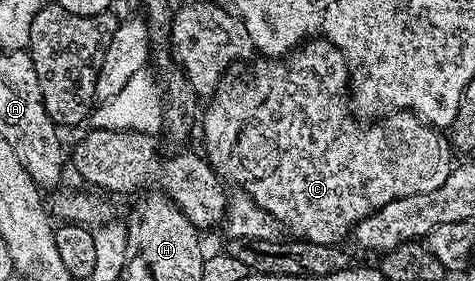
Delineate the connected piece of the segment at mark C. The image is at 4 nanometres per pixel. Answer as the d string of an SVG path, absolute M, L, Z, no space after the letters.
M308 39L299 46L298 49L291 50L286 57L282 59L255 59L250 62L248 73L243 73L236 79L235 85L220 84L215 90L211 101L207 105L207 110L202 110L201 121L203 117L203 145L205 156L211 162L215 172L219 174L224 182L232 181L235 187L242 192L248 193L274 221L279 222L288 234L304 241L313 243L325 243L334 245L342 242L342 237L352 232L355 226L361 224L373 211L385 207L385 203L393 203L397 199L405 199L405 195L425 195L429 191L437 191L445 179L449 179L453 168L453 146L446 136L433 125L428 125L426 121L417 116L416 113L404 113L396 111L386 119L378 123L371 123L364 127L349 112L349 74L347 71L347 60L341 55L341 51L333 43L325 39Z

